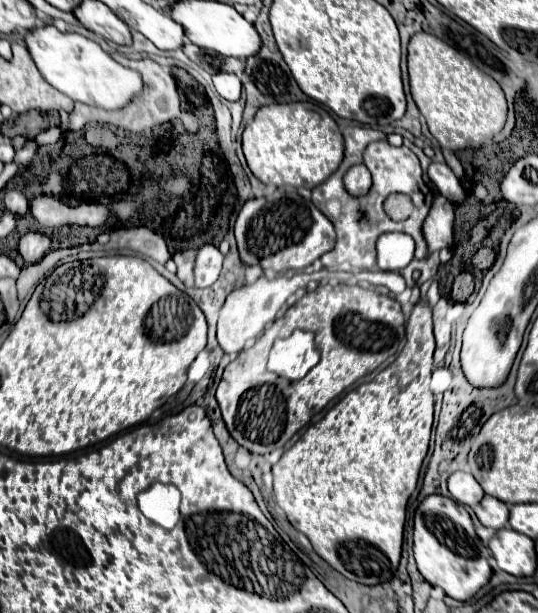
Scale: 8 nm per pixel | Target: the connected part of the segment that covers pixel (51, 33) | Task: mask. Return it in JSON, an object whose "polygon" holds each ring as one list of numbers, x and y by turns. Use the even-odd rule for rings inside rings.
{"polygon":[[39,27,27,33,25,43,45,81,73,101,117,111,129,105,143,91,143,79,137,71,123,67,95,41,79,33,61,33,55,27]]}

